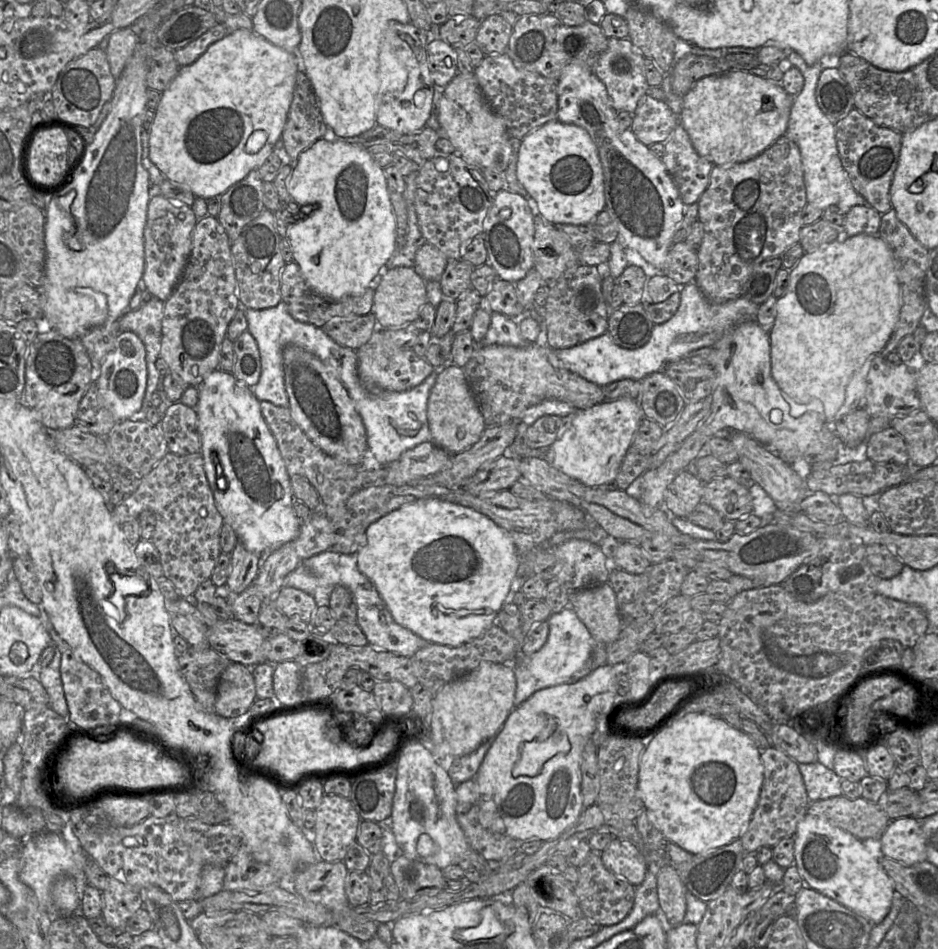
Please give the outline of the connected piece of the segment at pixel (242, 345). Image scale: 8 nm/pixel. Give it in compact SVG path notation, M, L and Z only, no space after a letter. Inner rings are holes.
M249 331L243 332L234 342L233 376L248 387L255 386L261 374L260 354L257 342Z

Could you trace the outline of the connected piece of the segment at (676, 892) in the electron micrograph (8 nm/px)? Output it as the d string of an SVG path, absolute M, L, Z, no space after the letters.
M672 864L655 870L660 910L672 927L678 926L686 913L687 889Z

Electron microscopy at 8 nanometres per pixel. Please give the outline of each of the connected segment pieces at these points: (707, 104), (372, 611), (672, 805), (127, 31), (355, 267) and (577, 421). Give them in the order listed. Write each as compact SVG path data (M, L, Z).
M730 70L698 80L683 96L678 120L701 157L714 166L728 166L754 159L785 135L793 98L780 83Z
M328 550L307 558L284 578L283 586L296 588L310 594L318 607L322 605L329 607L330 596L335 586L342 585L348 588L357 605L357 624L373 648L411 658L427 644L436 644L427 642L395 622L374 584L359 571L357 555L357 553L342 554Z
M688 713L681 718L677 718L665 729L658 733L653 733L652 739L648 740L645 750L640 757L637 790L648 819L669 842L678 845L692 855L706 853L735 841L741 837L748 826L759 800L764 778L764 767L760 755L761 751L748 735L741 730L733 728L722 718L704 713Z
M129 27L111 33L106 55L111 73L117 80L132 57L138 42L138 36Z
M329 135L316 140L299 155L288 182L290 203L298 205L299 210L304 205L317 205L314 211L287 228L294 261L299 265L307 285L319 295L334 301L363 293L397 250L396 219L384 168L376 164L366 147L344 139Z
M606 400L567 418L560 438L545 450L545 460L557 470L589 487L613 486L633 436L644 418L637 400Z

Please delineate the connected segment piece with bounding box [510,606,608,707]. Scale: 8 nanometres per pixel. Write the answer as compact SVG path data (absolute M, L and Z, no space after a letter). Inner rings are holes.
M567 606L548 618L549 633L547 641L540 650L531 655L519 655L510 663L516 678L514 707L519 706L535 692L586 677L595 668L607 664L606 646L596 644L586 626L574 610Z

